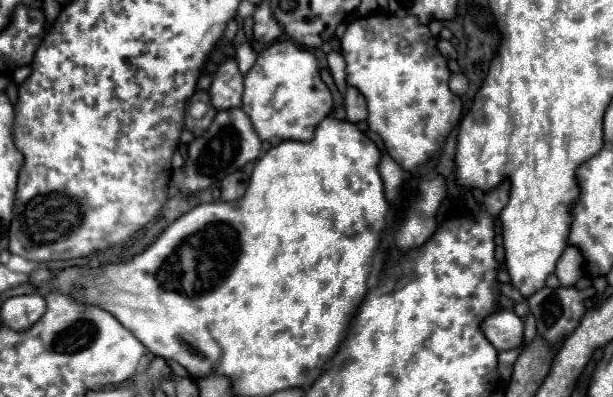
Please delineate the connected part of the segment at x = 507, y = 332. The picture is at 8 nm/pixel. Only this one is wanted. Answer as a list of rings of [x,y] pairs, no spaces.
[[[496,310],[482,322],[482,332],[498,352],[512,350],[522,344],[524,322],[512,310]]]

